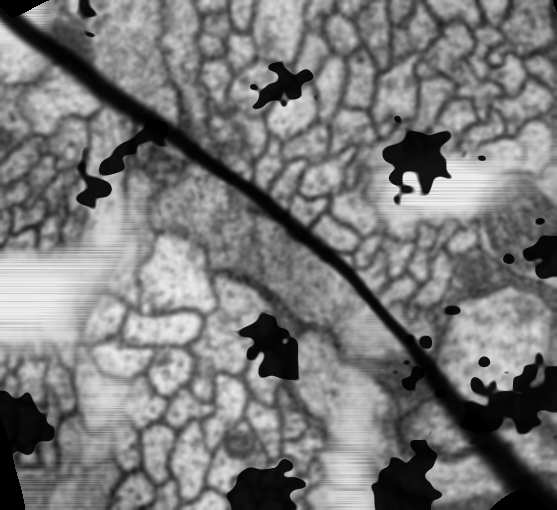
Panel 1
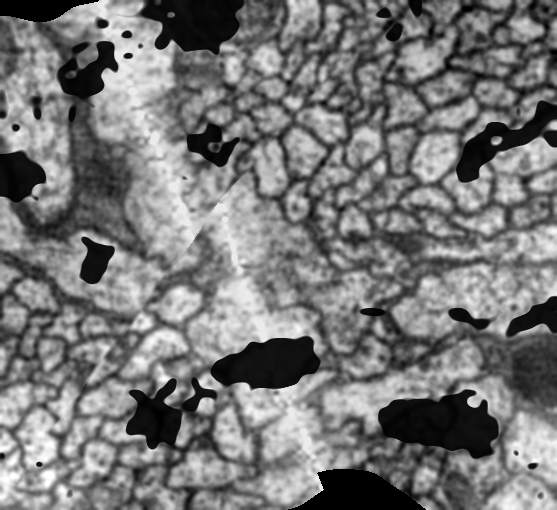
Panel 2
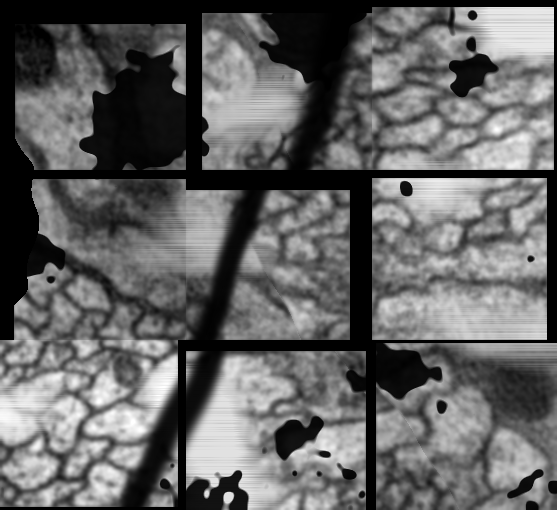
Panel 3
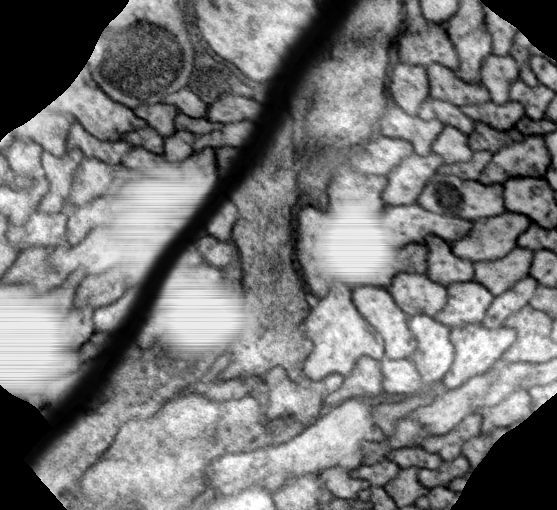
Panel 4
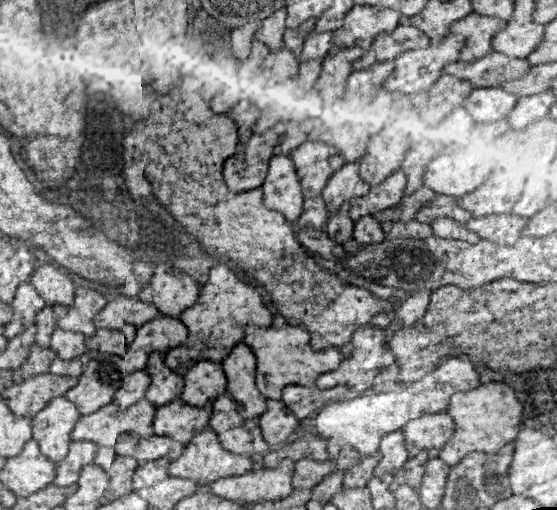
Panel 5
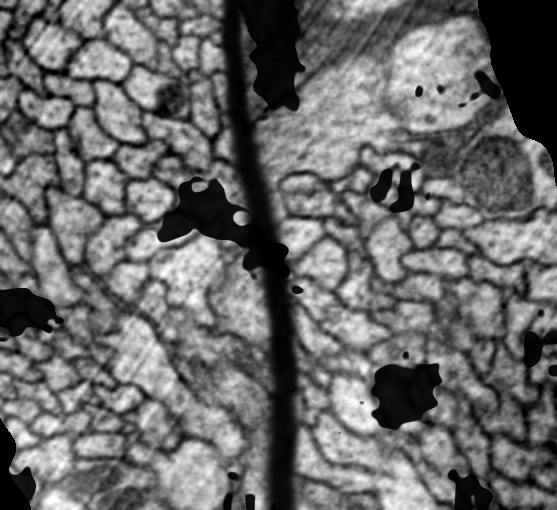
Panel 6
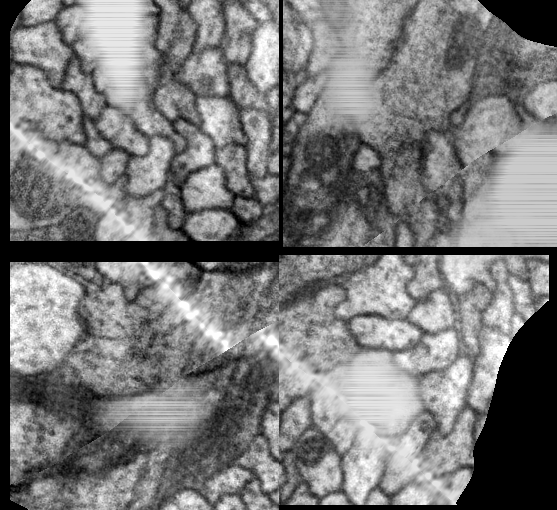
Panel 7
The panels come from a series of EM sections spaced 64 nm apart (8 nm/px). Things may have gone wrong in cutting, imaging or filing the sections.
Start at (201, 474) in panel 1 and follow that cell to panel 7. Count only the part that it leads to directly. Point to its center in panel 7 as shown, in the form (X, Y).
(364, 466)

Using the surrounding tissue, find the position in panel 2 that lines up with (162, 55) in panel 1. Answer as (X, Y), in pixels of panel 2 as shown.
(522, 267)

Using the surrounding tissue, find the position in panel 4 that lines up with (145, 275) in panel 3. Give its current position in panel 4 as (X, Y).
(351, 109)

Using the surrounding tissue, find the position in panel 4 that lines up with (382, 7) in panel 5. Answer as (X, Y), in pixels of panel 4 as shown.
(71, 183)

